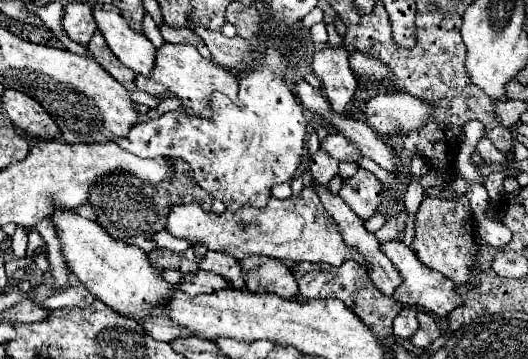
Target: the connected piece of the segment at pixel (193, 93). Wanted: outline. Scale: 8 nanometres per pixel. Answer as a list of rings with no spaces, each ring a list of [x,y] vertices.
[[[164,43],[158,51],[156,51],[156,63],[150,75],[136,75],[134,77],[134,85],[150,95],[166,95],[166,97],[180,97],[182,105],[192,109],[196,115],[206,113],[206,105],[208,105],[208,95],[212,91],[222,91],[228,97],[236,97],[236,77],[216,65],[210,59],[204,59],[196,47],[192,45],[172,45],[172,43]]]

